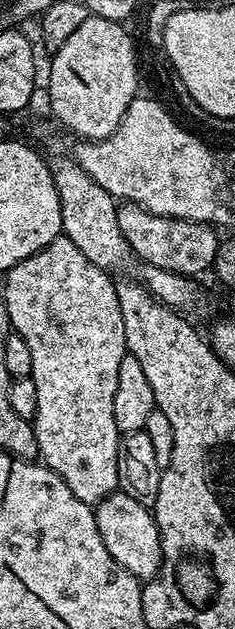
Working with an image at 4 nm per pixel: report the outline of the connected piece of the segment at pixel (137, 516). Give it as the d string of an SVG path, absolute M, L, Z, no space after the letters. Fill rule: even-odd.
M117 490L100 503L94 504L93 510L97 521L97 533L101 533L101 541L105 541L105 549L109 549L113 561L117 561L121 569L129 569L129 573L133 573L135 579L154 579L163 564L163 554L152 508L141 505L141 501L133 501L133 497Z

